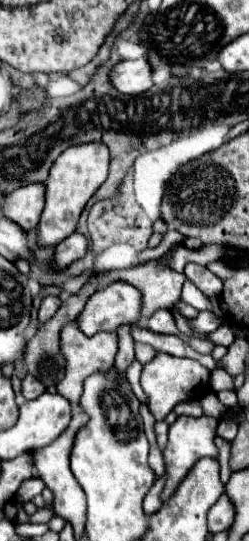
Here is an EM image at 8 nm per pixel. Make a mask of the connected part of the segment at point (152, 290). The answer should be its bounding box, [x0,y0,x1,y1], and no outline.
[87,246,186,327]

